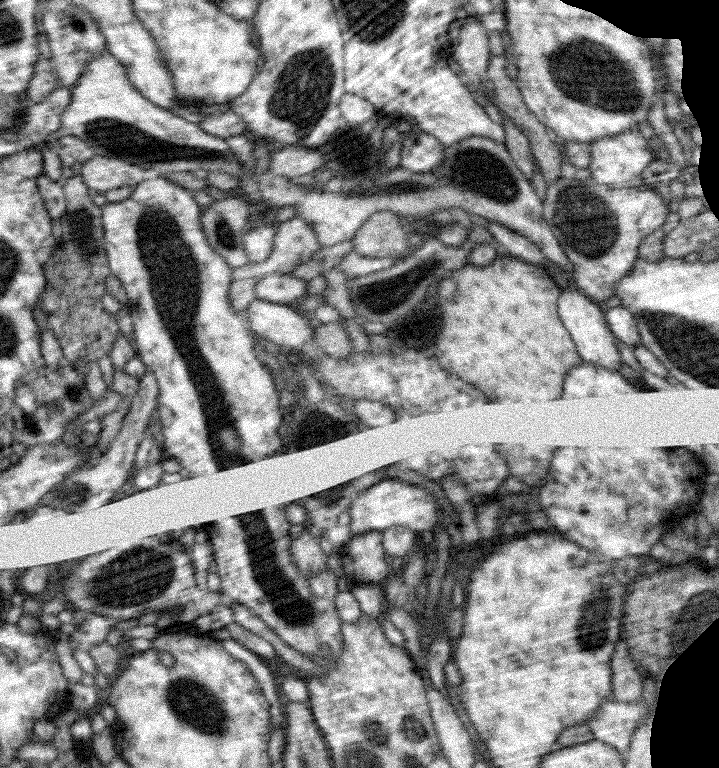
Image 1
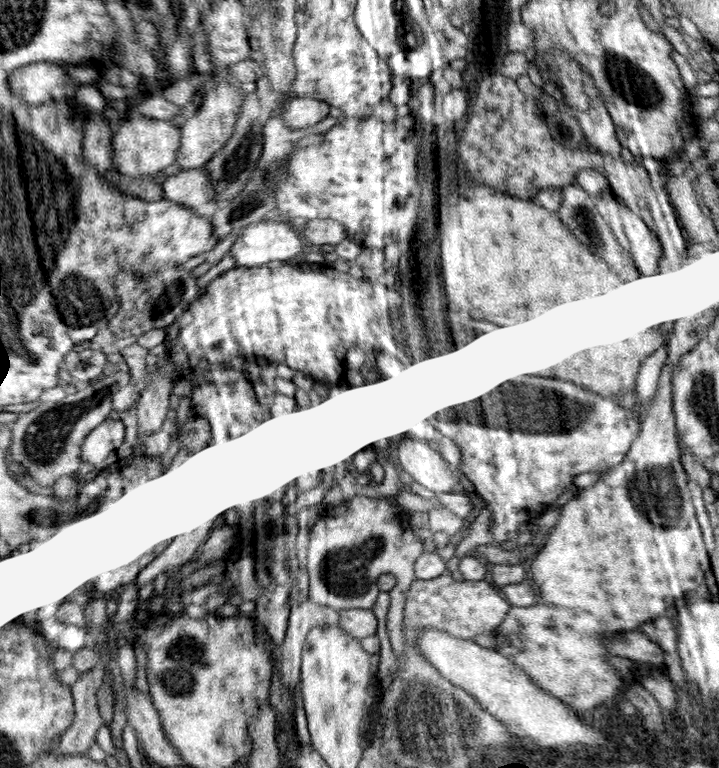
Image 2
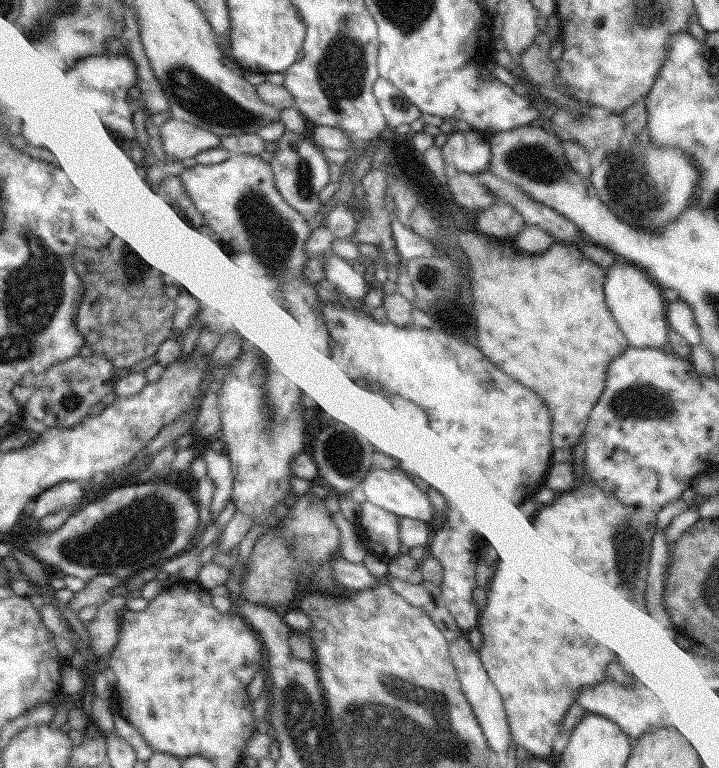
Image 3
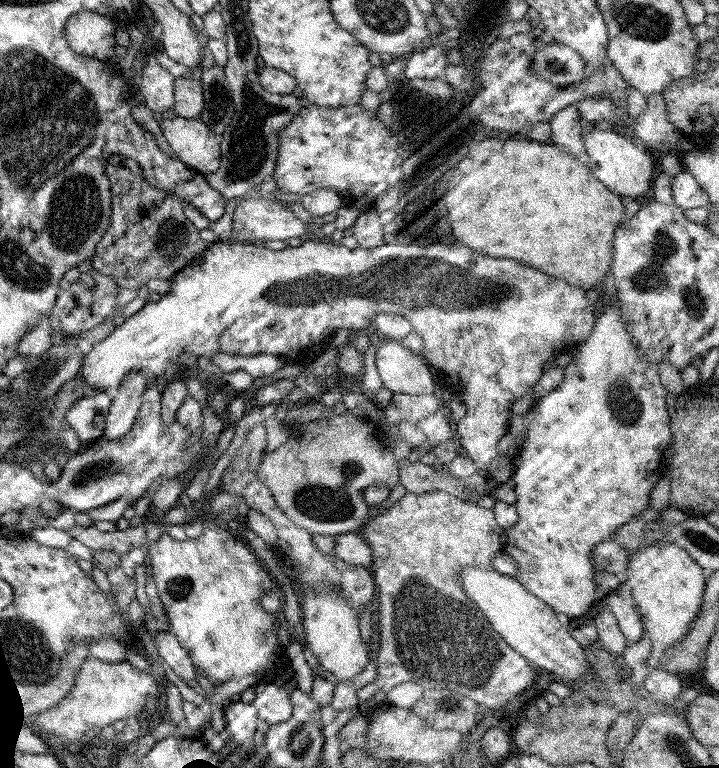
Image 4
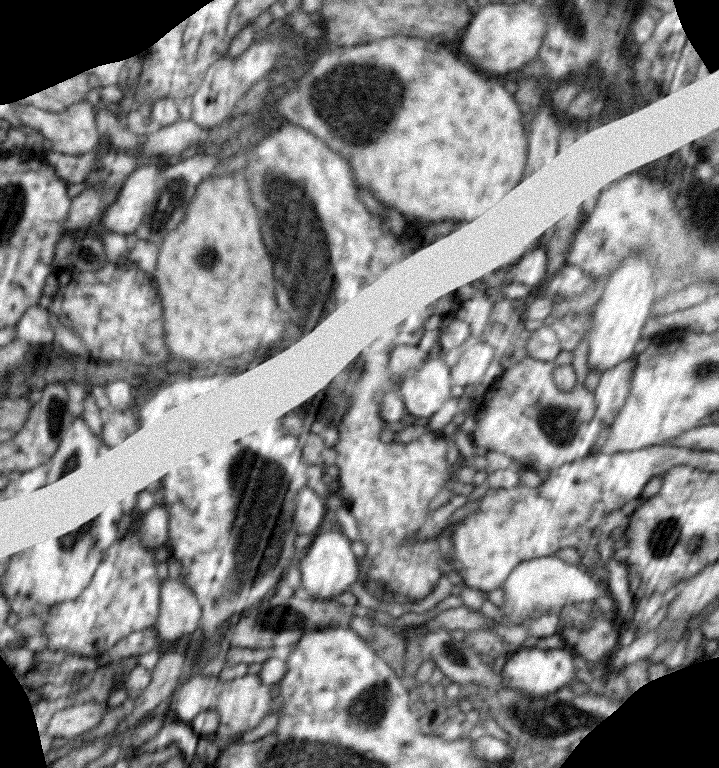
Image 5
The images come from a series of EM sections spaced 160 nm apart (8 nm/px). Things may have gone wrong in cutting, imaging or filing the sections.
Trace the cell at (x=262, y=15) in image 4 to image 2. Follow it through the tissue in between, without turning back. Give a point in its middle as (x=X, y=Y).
(x=333, y=63)

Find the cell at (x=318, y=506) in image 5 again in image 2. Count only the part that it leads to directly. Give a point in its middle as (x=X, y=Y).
(x=323, y=231)

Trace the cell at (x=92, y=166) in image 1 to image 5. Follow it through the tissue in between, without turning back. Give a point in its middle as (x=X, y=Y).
(x=244, y=701)

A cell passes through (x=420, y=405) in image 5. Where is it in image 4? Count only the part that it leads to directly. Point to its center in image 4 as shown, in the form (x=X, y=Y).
(x=402, y=372)

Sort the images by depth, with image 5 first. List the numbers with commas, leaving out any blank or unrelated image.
5, 2, 4, 3, 1

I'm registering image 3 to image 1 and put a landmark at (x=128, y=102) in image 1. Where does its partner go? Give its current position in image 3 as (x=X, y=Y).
(x=212, y=67)

